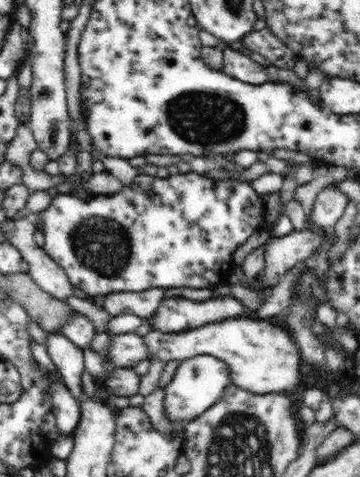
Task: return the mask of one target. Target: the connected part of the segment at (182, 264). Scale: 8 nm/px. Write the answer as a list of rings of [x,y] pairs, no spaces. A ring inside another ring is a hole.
[[[196,172],[169,175],[167,178],[158,178],[158,176],[139,173],[130,185],[123,186],[118,193],[108,196],[95,194],[80,198],[80,196],[72,194],[71,190],[58,193],[52,197],[49,207],[37,214],[37,217],[45,237],[43,248],[48,256],[54,258],[54,261],[60,264],[60,267],[68,274],[72,285],[78,286],[90,296],[107,296],[109,293],[114,292],[139,292],[153,287],[192,287],[192,289],[202,289],[227,282],[231,278],[232,254],[239,245],[242,245],[264,223],[264,203],[263,196],[258,194],[248,182],[240,182],[238,180],[220,181],[205,177],[203,174],[197,174]]]

